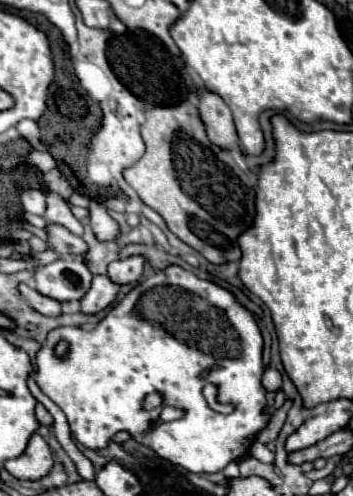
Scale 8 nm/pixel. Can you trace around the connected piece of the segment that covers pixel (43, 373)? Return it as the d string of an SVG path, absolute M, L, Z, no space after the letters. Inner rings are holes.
M168 266L150 278L142 278L142 282L130 294L126 294L124 300L120 300L94 330L86 332L82 328L56 328L50 332L46 344L36 356L34 380L40 390L62 408L74 438L82 446L102 450L116 432L132 426L132 438L152 448L158 456L186 468L188 472L214 474L226 468L230 462L246 456L256 440L256 434L268 422L268 416L262 414L266 408L262 374L262 334L252 314L242 308L228 290L216 286L214 282L200 280L180 266ZM140 314L152 314L152 320ZM60 340L68 344L68 354L64 358L56 354L56 344ZM208 382L218 386L220 402L236 404L232 414L218 414L206 404L202 388ZM152 392L162 396L160 408L176 406L186 410L186 416L174 422L160 422L160 408L150 412L142 410L144 398Z

